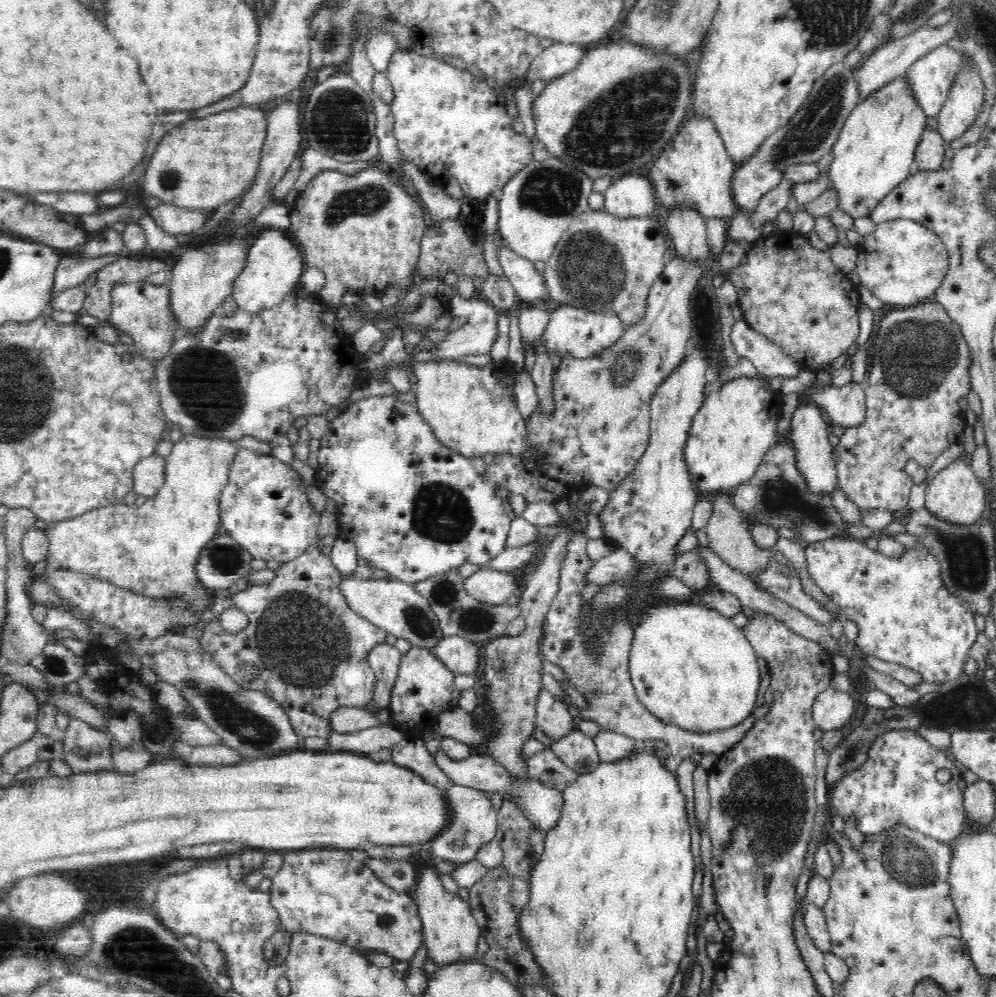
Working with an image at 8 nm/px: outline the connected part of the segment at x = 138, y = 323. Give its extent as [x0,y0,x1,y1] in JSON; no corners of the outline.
[109,281,179,361]

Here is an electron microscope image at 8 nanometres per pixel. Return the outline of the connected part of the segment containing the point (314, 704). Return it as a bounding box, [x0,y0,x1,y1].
[198,544,390,738]

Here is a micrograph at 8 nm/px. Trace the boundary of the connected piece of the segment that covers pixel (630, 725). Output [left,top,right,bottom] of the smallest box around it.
[540,533,755,774]

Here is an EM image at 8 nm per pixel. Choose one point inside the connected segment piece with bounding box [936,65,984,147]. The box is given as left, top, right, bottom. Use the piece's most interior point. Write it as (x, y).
(965, 98)

